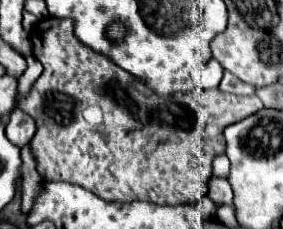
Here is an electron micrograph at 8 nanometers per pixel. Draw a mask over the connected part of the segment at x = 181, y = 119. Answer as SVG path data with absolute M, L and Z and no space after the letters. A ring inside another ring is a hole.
M47 18L35 26L35 58L43 64L43 74L33 82L29 94L19 100L19 108L37 122L31 148L35 148L39 172L49 182L77 184L107 202L143 200L161 206L197 202L209 192L213 158L225 154L225 126L263 108L257 96L235 96L219 92L219 88L195 88L191 94L175 94L173 98L163 98L161 106L161 96L151 92L143 80L77 40L71 18ZM89 106L101 108L101 124L89 124L85 120L83 114Z

